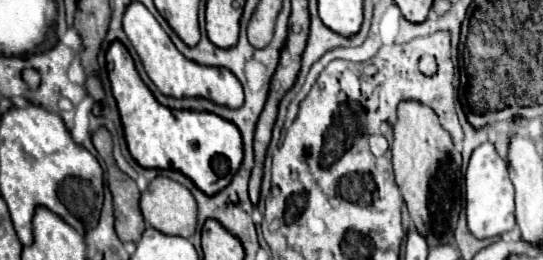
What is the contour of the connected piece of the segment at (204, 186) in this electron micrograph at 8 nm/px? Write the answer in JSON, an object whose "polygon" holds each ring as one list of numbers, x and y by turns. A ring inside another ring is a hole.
{"polygon":[[112,42,106,51,108,78,118,102,124,138,132,158,142,168,178,170,206,196,222,192,240,170,244,152,242,136,234,124,208,112,170,110,162,106,138,76,132,56,122,42]]}

